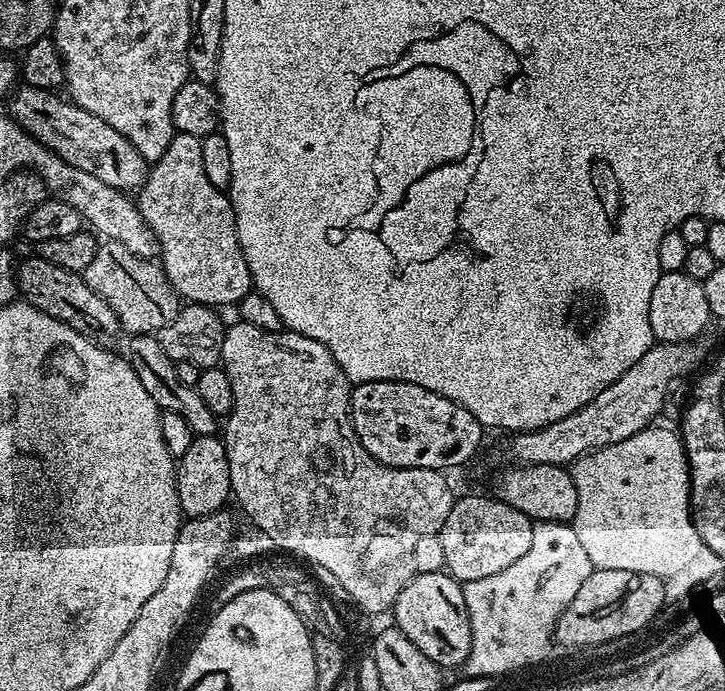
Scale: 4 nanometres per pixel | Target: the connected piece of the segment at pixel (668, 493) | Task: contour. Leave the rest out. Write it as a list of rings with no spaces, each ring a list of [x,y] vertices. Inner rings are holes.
[[[649,426],[608,447],[597,448],[572,462],[570,471],[578,497],[575,517],[570,521],[594,570],[630,570],[666,579],[681,575],[687,564],[698,560],[705,549],[691,514],[691,477],[687,457],[677,433]]]

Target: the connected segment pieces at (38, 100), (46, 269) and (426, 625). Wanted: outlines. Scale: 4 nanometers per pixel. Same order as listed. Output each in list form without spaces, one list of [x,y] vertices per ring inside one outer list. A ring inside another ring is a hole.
[[[17,87],[7,101],[7,115],[19,128],[26,130],[39,144],[45,144],[50,151],[56,152],[58,158],[70,166],[86,170],[86,174],[106,182],[106,186],[114,186],[119,192],[128,194],[139,190],[148,177],[149,161],[144,160],[132,143],[114,130],[114,126],[106,126],[102,118],[94,118],[94,114],[82,110],[82,106],[73,104],[71,99],[56,95],[60,94],[47,88]]]
[[[32,254],[29,260],[19,261],[16,268],[16,286],[23,303],[32,304],[42,310],[50,318],[68,324],[83,336],[91,337],[92,332],[112,332],[120,328],[118,318],[90,286],[86,286],[83,275],[79,272],[62,270],[62,266],[54,266],[54,262],[46,262],[38,254]]]
[[[447,571],[434,574],[417,574],[398,594],[396,603],[390,609],[395,627],[399,628],[426,658],[448,670],[461,663],[468,655],[469,622],[464,608],[461,581],[453,580]]]

